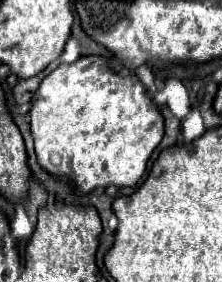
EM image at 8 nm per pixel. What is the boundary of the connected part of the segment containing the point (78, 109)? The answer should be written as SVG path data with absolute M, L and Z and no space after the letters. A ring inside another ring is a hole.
M96 55L80 57L74 63L60 63L42 79L40 87L32 95L32 101L30 131L34 137L38 163L50 175L66 179L78 195L108 185L134 187L144 175L146 163L164 135L164 119L138 77L134 73L124 77L110 71L106 61Z

